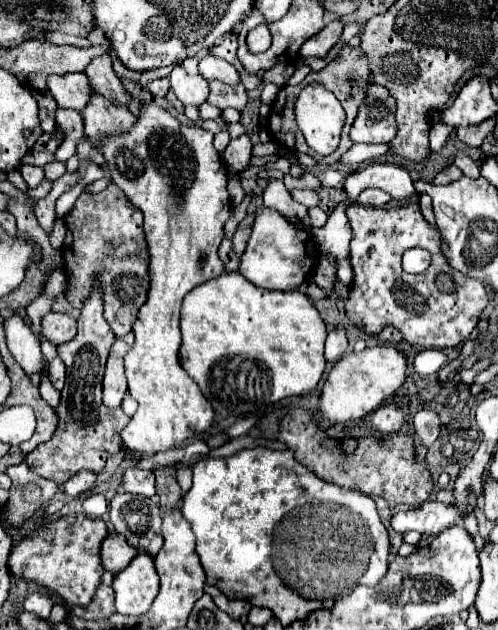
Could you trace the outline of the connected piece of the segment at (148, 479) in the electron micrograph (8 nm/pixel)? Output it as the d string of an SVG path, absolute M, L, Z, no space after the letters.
M135 465L127 467L121 475L121 487L123 487L123 491L129 491L135 495L153 497L155 495L155 475L153 475L153 471L137 469Z

